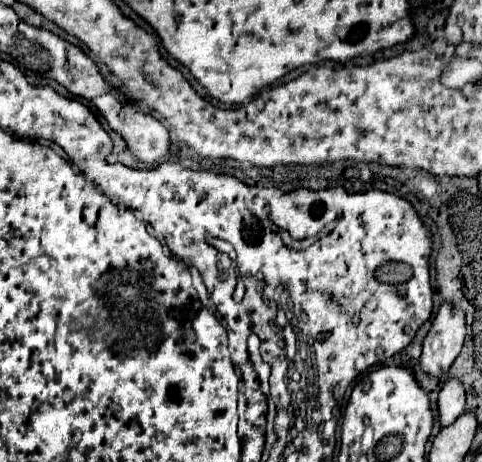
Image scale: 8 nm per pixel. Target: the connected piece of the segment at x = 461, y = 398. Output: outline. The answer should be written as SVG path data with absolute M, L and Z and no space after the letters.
M447 380L437 398L441 428L453 424L453 420L457 420L457 416L463 414L463 406L465 406L465 390L463 390L461 382Z

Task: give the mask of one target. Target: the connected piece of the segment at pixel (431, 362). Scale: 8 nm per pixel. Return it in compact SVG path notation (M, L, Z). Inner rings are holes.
M443 302L429 334L423 340L421 370L429 376L443 376L461 352L465 340L465 314Z

